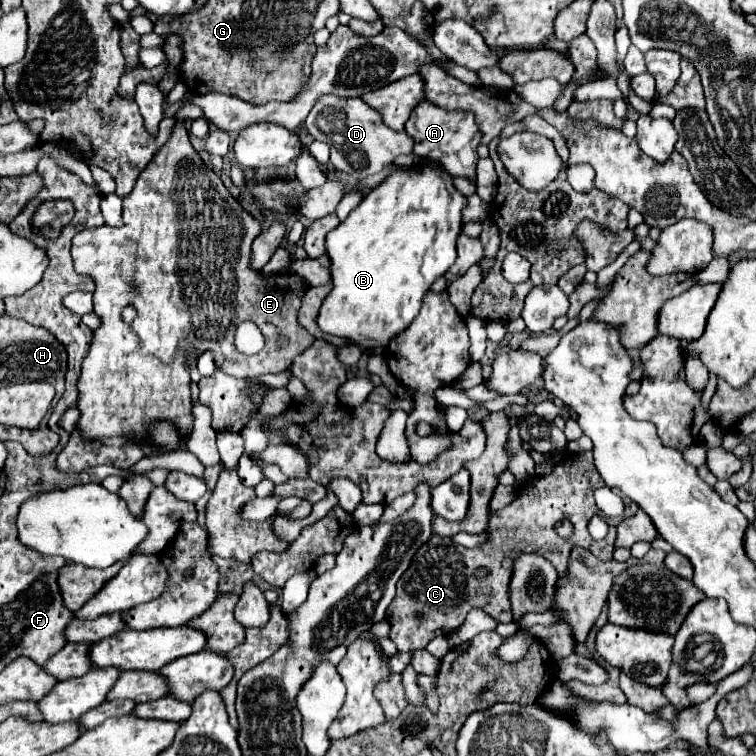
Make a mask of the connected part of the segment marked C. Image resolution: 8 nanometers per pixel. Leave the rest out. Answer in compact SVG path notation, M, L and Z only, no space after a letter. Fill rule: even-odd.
M586 451L586 453L570 453L566 455L566 459L558 461L554 471L546 477L532 477L528 479L522 487L518 487L518 497L516 501L512 501L508 507L492 513L490 517L490 537L488 537L488 543L484 543L482 547L478 549L466 549L462 545L456 545L452 539L442 539L438 535L432 535L428 543L424 543L410 567L406 569L406 573L398 579L398 585L396 585L396 597L394 601L390 603L388 611L386 611L386 621L390 623L390 639L396 643L398 649L422 649L428 645L428 641L432 641L434 637L438 635L448 635L450 631L454 631L456 627L460 627L466 619L466 613L472 609L472 607L480 607L484 609L488 615L496 617L498 621L502 623L510 623L512 621L512 609L510 609L510 599L508 599L508 583L510 583L510 569L514 565L514 557L522 551L538 551L542 553L548 561L552 561L552 565L556 567L556 571L560 575L566 575L566 567L568 567L568 557L570 557L570 549L574 545L574 541L580 541L580 545L584 549L592 549L594 555L598 555L600 559L610 559L612 557L612 545L606 543L606 541L594 541L588 533L588 521L594 517L594 515L600 515L606 522L610 522L610 519L614 519L614 523L620 521L620 517L608 517L596 507L594 503L594 489L598 487L604 487L606 483L602 481L600 473L596 471L594 467L594 459L592 459L592 451ZM568 519L574 527L574 533L572 537L568 539L562 539L556 535L554 527L556 523ZM478 567L484 567L486 569L486 577L484 579L478 579L474 575L474 571Z

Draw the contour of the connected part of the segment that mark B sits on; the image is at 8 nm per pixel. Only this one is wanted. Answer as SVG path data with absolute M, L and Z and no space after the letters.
M424 163L412 171L396 171L380 187L372 189L326 237L332 291L326 295L318 311L318 327L324 333L348 339L352 345L366 351L384 349L392 337L416 319L430 285L444 275L450 265L454 265L464 205L466 197L454 189L450 175L438 163Z

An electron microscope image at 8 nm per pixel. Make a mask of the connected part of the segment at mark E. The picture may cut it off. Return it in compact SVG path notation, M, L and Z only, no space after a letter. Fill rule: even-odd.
M176 119L174 127L172 127L172 133L170 133L170 139L154 153L150 165L140 173L138 181L134 183L134 189L124 197L124 211L122 211L122 219L124 219L124 225L114 229L114 227L108 227L108 225L102 225L98 229L86 229L86 233L78 233L72 241L72 259L74 259L74 267L76 271L82 275L82 277L90 277L96 285L96 291L94 291L94 313L100 317L100 327L94 331L94 337L92 337L92 343L90 343L90 351L84 359L84 365L82 365L82 373L78 377L78 391L80 391L80 399L78 399L78 409L82 413L80 421L78 421L78 429L84 437L90 437L90 439L98 439L98 437L116 437L116 435L138 435L142 437L142 447L146 451L146 455L152 455L152 453L158 453L146 439L144 439L144 431L146 427L156 421L156 419L166 419L166 421L172 421L178 425L178 429L182 433L188 433L190 425L192 425L192 399L190 399L190 375L188 375L188 369L186 369L186 363L188 363L188 351L190 353L204 353L204 351L212 351L214 353L214 363L216 367L220 367L224 373L232 375L232 377L258 377L258 375L264 375L264 373L282 373L290 367L292 359L302 353L306 347L310 347L314 343L314 337L310 337L310 333L306 333L306 329L298 327L298 305L300 305L300 299L302 299L302 293L306 293L306 283L300 281L300 277L294 277L290 273L284 273L284 275L270 275L270 277L264 277L260 275L258 271L252 271L250 265L248 265L248 259L250 259L250 245L252 241L260 235L262 227L260 227L260 221L256 221L234 197L232 193L224 187L222 179L210 169L204 165L204 161L200 159L200 155L194 151L194 147L190 145L190 139L188 139L188 131L186 131L186 121L184 119ZM288 283L296 283L296 289L290 289ZM126 307L132 307L136 311L136 317L132 323L124 323L122 321L122 311ZM242 321L254 321L258 325L258 329L262 331L264 339L266 339L266 345L260 353L256 355L242 355L238 353L238 349L234 347L234 331L236 327L242 323ZM278 333L286 333L286 337L290 337L290 345L286 349L278 349L276 341L278 341Z

